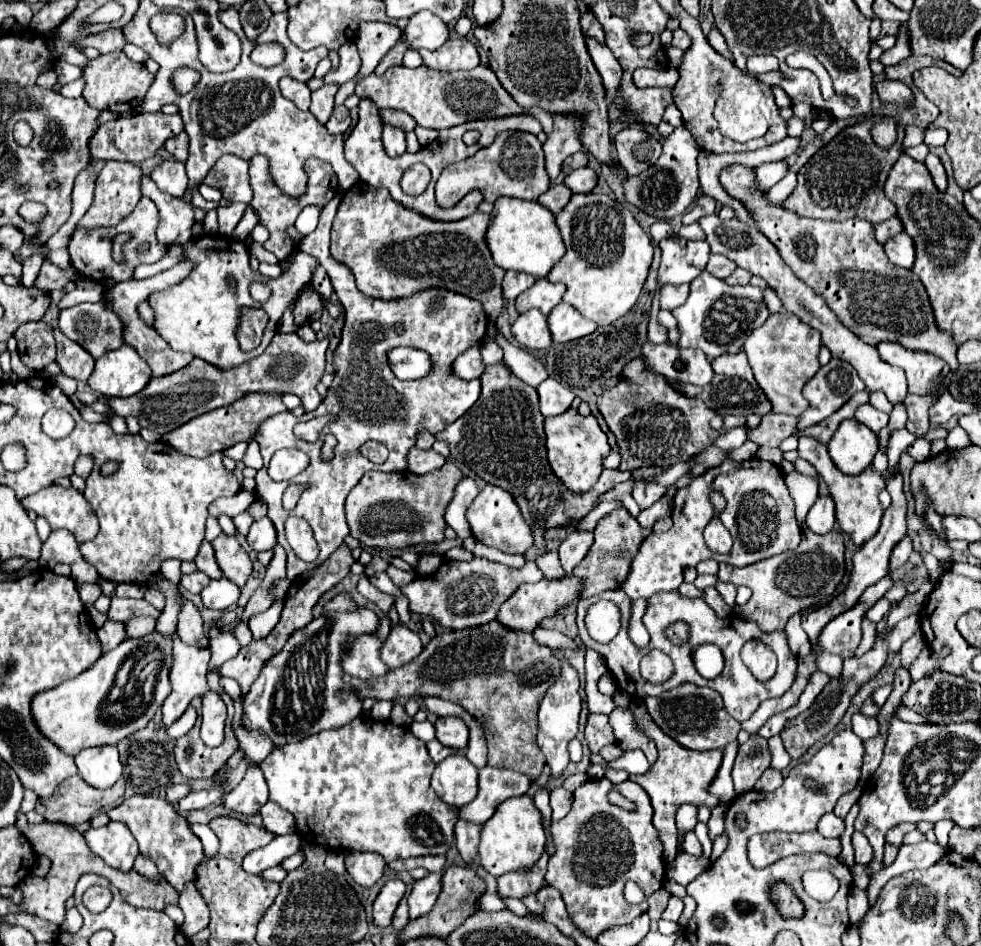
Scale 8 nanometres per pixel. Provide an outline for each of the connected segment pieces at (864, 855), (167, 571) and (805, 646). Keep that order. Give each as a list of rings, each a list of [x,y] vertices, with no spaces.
[[[861,832],[853,834],[853,848],[855,848],[855,864],[869,866],[873,860],[873,848],[871,848],[869,840],[865,840],[865,834],[861,834]]]
[[[167,558],[167,560],[163,560],[163,562],[161,562],[161,574],[163,574],[167,580],[179,584],[179,578],[181,578],[179,564],[181,564],[181,562],[179,562],[177,558]]]
[[[793,614],[787,620],[785,634],[787,634],[789,648],[791,648],[793,654],[797,654],[801,658],[801,656],[807,656],[811,652],[811,642],[809,642],[809,638],[807,638],[803,626],[801,626],[801,616],[799,614]]]

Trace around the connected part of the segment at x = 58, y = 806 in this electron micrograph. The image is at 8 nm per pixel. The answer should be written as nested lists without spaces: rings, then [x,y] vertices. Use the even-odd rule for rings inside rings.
[[[73,776],[57,786],[53,796],[41,800],[37,812],[51,822],[89,822],[93,814],[105,806],[115,804],[125,790],[125,780],[117,780],[113,788],[97,790],[89,788],[79,776]]]

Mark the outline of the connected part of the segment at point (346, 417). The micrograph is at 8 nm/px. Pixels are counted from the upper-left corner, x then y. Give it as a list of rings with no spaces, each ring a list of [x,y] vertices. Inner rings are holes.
[[[335,196],[329,204],[323,206],[317,230],[305,236],[305,240],[299,244],[299,250],[309,252],[311,256],[317,256],[321,260],[321,266],[327,270],[331,284],[335,288],[335,294],[339,296],[345,308],[343,338],[341,338],[339,348],[335,350],[335,368],[337,368],[335,380],[329,386],[327,398],[321,402],[317,410],[307,412],[301,418],[285,410],[261,422],[253,438],[259,444],[261,456],[265,460],[265,466],[255,476],[255,482],[257,482],[255,492],[263,502],[267,502],[269,518],[277,528],[279,544],[287,550],[287,578],[289,580],[323,564],[343,544],[345,536],[349,534],[349,528],[345,522],[345,498],[365,472],[369,470],[403,472],[405,452],[409,452],[409,448],[415,444],[415,436],[419,428],[427,428],[433,434],[441,432],[447,424],[461,418],[477,402],[481,394],[481,380],[461,380],[451,372],[451,364],[455,362],[455,358],[463,354],[467,348],[471,348],[473,342],[479,344],[485,336],[487,316],[483,312],[481,302],[469,296],[457,294],[453,290],[445,290],[445,288],[429,288],[425,292],[415,292],[407,298],[397,298],[397,300],[379,300],[379,298],[361,294],[355,286],[353,272],[345,268],[345,264],[337,264],[337,260],[333,260],[333,256],[329,254],[329,232],[331,232],[331,224],[333,224],[339,202],[341,198]],[[397,324],[403,326],[401,332],[397,332]],[[395,346],[417,346],[418,349],[426,350],[433,360],[431,372],[413,382],[401,382],[393,378],[393,372],[389,370],[389,364],[385,360],[385,352]],[[323,414],[339,416],[335,422],[325,426],[321,432],[321,434],[331,432],[339,440],[335,448],[335,458],[331,462],[323,462],[319,458],[323,438],[311,444],[311,442],[297,442],[297,436],[293,434],[293,426],[297,422],[323,416]],[[367,440],[379,440],[381,444],[387,446],[389,458],[385,464],[377,466],[377,464],[367,462],[367,458],[361,458],[359,448]],[[281,448],[297,448],[297,450],[303,450],[311,458],[311,464],[301,474],[291,478],[289,482],[273,482],[267,476],[267,464],[271,456]],[[289,484],[307,484],[296,507],[291,511],[283,510],[281,506],[283,490]],[[289,516],[301,516],[313,528],[315,540],[319,544],[319,558],[315,560],[315,564],[301,562],[291,550],[285,538],[285,520]]]

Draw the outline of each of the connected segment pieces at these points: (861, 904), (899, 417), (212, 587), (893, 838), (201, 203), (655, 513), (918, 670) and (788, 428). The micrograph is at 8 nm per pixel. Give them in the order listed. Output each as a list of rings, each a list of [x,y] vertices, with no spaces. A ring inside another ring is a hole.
[[[853,884],[853,888],[851,888],[851,894],[849,894],[849,921],[860,921],[861,918],[865,916],[867,908],[869,908],[869,904],[867,904],[865,890],[859,890],[859,888],[855,888],[855,884]]]
[[[897,404],[897,406],[893,408],[893,412],[891,412],[891,420],[889,420],[889,424],[887,424],[883,430],[879,430],[879,446],[881,446],[881,450],[883,450],[883,452],[887,452],[889,436],[891,436],[895,430],[905,428],[905,422],[907,422],[905,408],[903,408],[901,404]]]
[[[225,578],[211,580],[211,584],[201,592],[201,598],[203,604],[211,610],[227,610],[239,600],[239,586]]]
[[[903,822],[903,824],[895,826],[895,828],[891,828],[891,830],[887,832],[887,842],[893,844],[893,846],[897,846],[897,848],[901,848],[901,844],[903,844],[903,836],[905,836],[907,832],[915,830],[915,828],[917,828],[917,826],[911,824],[911,822]]]
[[[198,188],[192,190],[191,203],[206,212],[217,209],[219,204],[217,202],[209,202],[205,200],[198,191]]]
[[[663,496],[651,507],[645,509],[643,514],[639,514],[639,516],[637,516],[637,522],[639,522],[641,526],[653,526],[655,520],[671,515],[672,509],[673,501],[667,496]]]
[[[927,650],[921,652],[921,656],[913,662],[913,666],[909,668],[909,676],[911,676],[911,682],[917,682],[921,676],[925,676],[925,672],[935,672],[939,670],[939,654],[933,654]]]
[[[769,414],[761,422],[759,428],[755,428],[755,434],[749,434],[747,440],[757,442],[757,446],[779,446],[787,436],[795,434],[799,424],[797,416],[787,414]],[[763,434],[763,438],[761,438]]]

